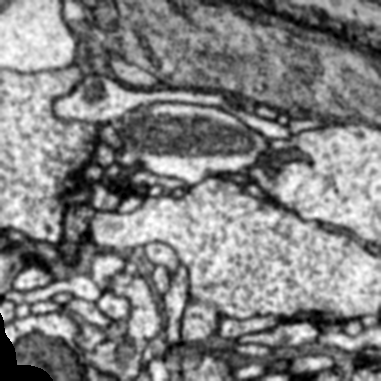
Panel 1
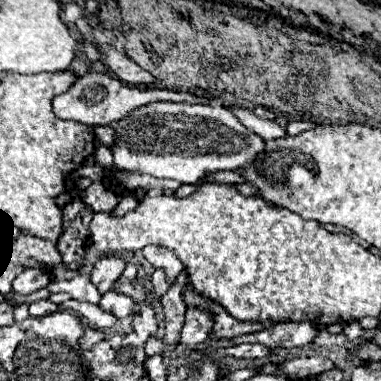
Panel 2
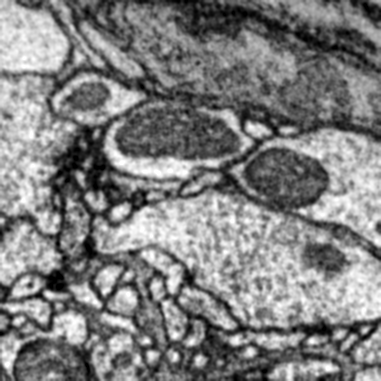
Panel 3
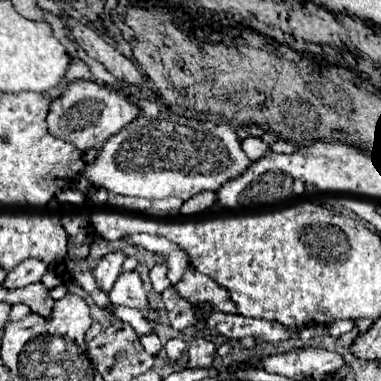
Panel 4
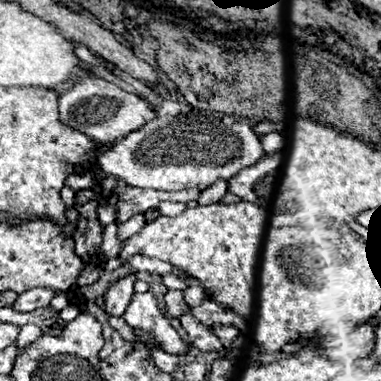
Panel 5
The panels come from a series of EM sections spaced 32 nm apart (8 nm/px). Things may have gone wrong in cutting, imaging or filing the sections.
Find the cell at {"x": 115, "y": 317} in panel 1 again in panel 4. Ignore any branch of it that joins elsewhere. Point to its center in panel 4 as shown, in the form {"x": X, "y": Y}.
{"x": 129, "y": 291}

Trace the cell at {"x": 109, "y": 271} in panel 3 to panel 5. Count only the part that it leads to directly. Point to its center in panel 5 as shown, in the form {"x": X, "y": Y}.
{"x": 118, "y": 298}

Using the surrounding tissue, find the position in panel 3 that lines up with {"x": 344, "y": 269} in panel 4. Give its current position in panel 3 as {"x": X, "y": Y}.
{"x": 343, "y": 283}

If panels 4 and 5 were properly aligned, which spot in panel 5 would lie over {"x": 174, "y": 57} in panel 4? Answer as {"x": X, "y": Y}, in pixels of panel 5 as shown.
{"x": 197, "y": 62}

